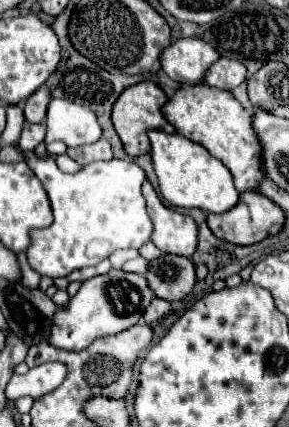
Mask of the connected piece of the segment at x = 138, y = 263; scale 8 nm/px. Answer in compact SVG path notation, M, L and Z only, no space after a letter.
M144 257L132 259L132 261L128 261L128 263L124 265L124 271L134 271L134 273L144 275L144 273L148 273L148 261L146 261Z

